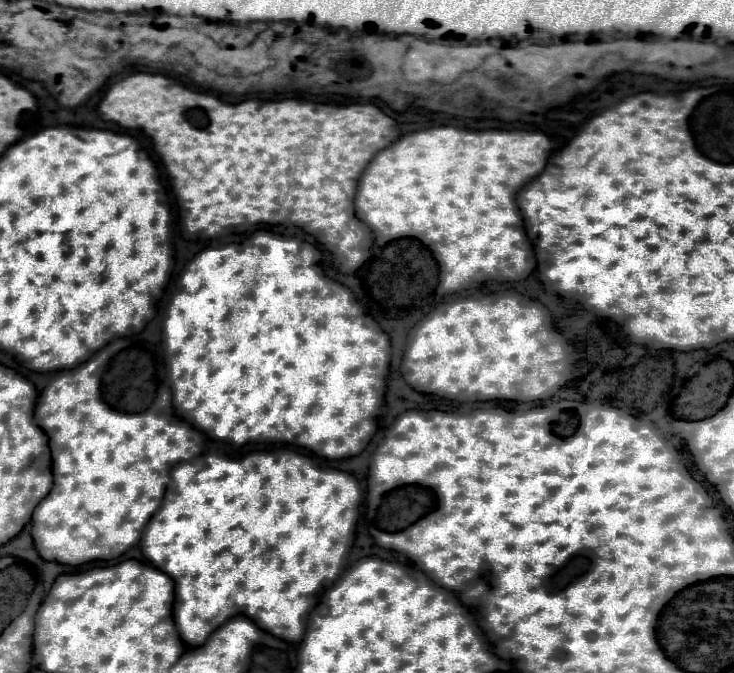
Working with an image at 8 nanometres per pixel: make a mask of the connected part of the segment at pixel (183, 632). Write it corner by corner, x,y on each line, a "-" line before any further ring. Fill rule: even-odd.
282,447
276,451
268,453
264,451
248,451
248,453
238,453
236,457
232,455
218,455
218,453
206,453
200,455
198,459
192,459
188,463
180,463
172,471
172,481
170,487
164,495
162,507
152,515
148,521
144,535
142,535
142,551
144,557
158,567
160,571
166,571
176,583
176,603
174,603
174,621
178,627
180,637
190,645
198,647
202,645
208,635
220,627
224,621
232,619
234,615
246,615
254,619
264,631
270,631
272,635
286,639
290,643
296,643
304,635
306,627
306,617
312,607
314,595
318,595
328,590
336,581
343,571
343,561
348,554
353,537
353,529
358,518
358,507
362,501
362,491
354,475
342,473
338,469
324,469
314,463
314,459
298,449

